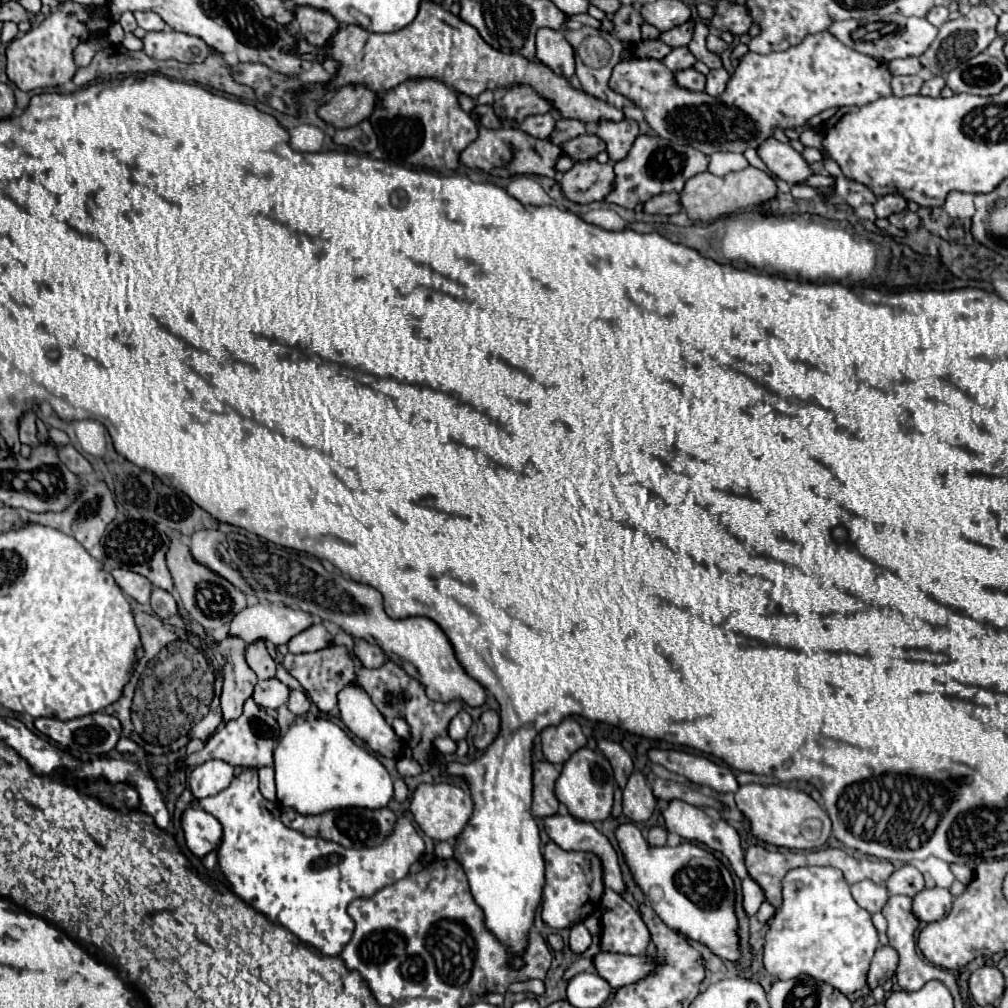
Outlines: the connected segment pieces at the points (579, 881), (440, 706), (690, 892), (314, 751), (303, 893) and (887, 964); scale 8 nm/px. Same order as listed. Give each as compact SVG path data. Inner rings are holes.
M548 841L544 847L544 861L546 885L542 895L542 921L554 929L566 929L582 923L598 907L604 893L600 859L594 853L564 851L554 841Z
M384 661L382 667L378 669L366 669L360 667L356 671L356 685L360 685L372 699L372 703L378 707L378 711L384 717L402 717L408 727L410 727L410 739L404 743L402 755L396 759L396 769L402 777L416 777L428 769L434 767L434 759L440 755L438 749L434 747L436 737L448 737L448 723L450 719L462 711L462 701L450 701L450 703L440 703L432 701L426 697L426 687L410 677L400 665L394 661Z
M622 823L616 829L616 841L630 865L630 871L656 915L684 937L706 945L716 957L730 963L740 961L740 935L734 911L736 891L730 871L706 849L694 843L676 847L650 847L634 823Z
M318 719L312 727L308 721L294 723L286 735L280 739L274 749L274 771L276 771L276 787L278 801L284 807L294 807L302 815L318 815L322 811L330 811L334 807L368 807L378 809L386 807L394 795L392 779L386 767L364 747L358 747L336 723L328 719Z
M244 769L234 777L226 791L220 791L214 797L198 799L198 807L214 815L222 825L222 841L216 849L216 855L218 865L224 877L230 881L234 893L240 899L246 899L246 903L250 903L256 911L262 911L270 921L286 927L300 941L314 945L324 955L338 955L354 933L354 921L346 913L350 901L358 897L372 897L378 889L396 883L424 853L422 837L418 835L416 827L404 817L398 817L394 833L384 839L382 845L370 849L348 849L334 841L302 835L300 831L294 831L280 821L280 805L276 801L262 797L258 789L256 769Z
M880 945L872 957L870 971L868 971L868 985L870 989L882 985L886 979L894 975L894 969L898 965L898 953L890 945Z

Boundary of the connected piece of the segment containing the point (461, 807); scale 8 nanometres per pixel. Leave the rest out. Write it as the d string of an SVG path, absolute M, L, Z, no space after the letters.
M420 783L410 797L410 811L418 827L436 841L454 841L472 815L472 799L456 785L448 783Z

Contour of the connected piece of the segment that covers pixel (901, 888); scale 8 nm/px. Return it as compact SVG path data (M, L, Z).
M902 865L898 867L890 879L886 881L886 887L892 895L908 895L914 897L924 889L924 877L914 865Z

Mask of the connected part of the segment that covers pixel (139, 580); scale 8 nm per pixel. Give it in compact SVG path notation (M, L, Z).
M114 569L112 577L122 587L122 591L126 595L130 595L132 599L136 599L138 603L148 603L150 601L152 583L144 575L138 575L138 573L126 571L126 569Z

